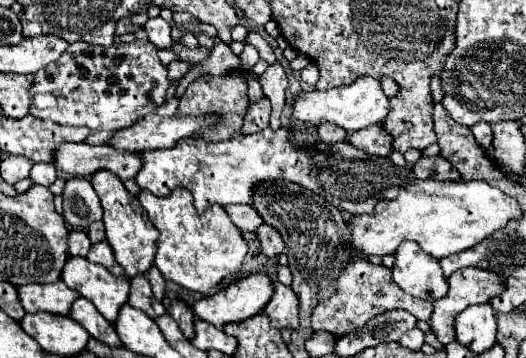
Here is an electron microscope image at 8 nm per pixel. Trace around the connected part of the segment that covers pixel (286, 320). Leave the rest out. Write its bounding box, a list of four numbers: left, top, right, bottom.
[264,282,298,330]

